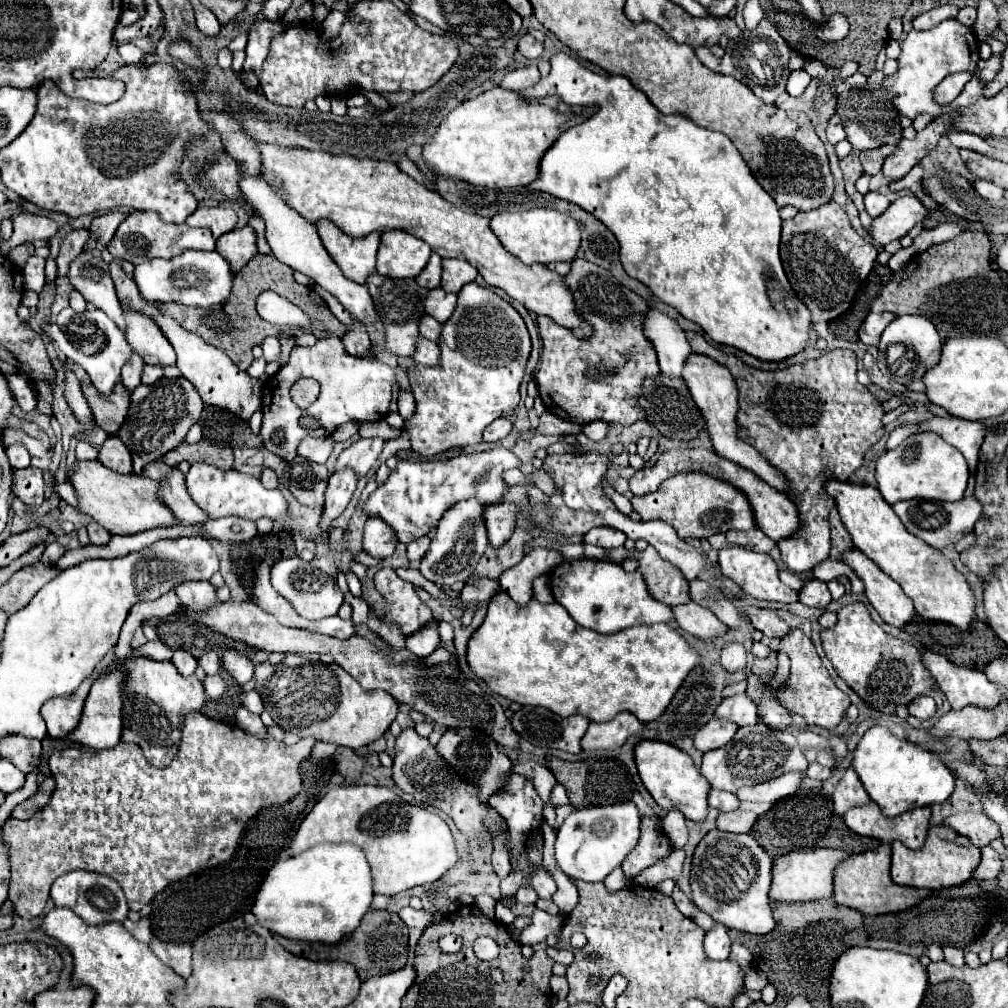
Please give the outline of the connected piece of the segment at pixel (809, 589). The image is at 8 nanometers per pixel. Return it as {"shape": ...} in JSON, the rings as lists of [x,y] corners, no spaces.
{"shape":[[[809,580],[801,592],[799,592],[799,600],[805,604],[805,606],[817,606],[821,610],[825,610],[831,602],[831,594],[827,590],[827,584],[821,582],[821,580]]]}

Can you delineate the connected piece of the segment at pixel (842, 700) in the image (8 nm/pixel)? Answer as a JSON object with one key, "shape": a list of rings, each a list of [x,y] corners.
{"shape":[[[791,628],[783,638],[781,638],[781,646],[779,650],[787,652],[791,658],[791,674],[787,678],[787,688],[779,694],[779,702],[783,706],[787,706],[791,712],[803,716],[807,720],[807,724],[817,724],[823,728],[835,728],[841,718],[843,712],[847,710],[849,696],[843,694],[833,678],[829,676],[827,668],[823,666],[813,642],[809,640],[809,636],[805,636],[799,628]]]}

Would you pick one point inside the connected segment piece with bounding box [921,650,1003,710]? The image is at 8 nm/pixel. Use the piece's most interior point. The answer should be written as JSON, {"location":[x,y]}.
{"location":[962,686]}

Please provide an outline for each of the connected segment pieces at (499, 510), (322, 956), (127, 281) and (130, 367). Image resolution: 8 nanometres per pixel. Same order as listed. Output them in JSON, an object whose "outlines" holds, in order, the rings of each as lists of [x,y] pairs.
{"outlines":[[[[509,502],[487,506],[485,524],[487,524],[487,534],[489,534],[491,546],[503,546],[511,538],[511,534],[515,530],[517,512],[519,512],[519,508]]],[[[369,910],[363,916],[359,928],[337,944],[315,944],[315,942],[307,944],[307,942],[287,940],[287,938],[279,938],[279,936],[275,936],[275,940],[287,952],[291,952],[295,956],[303,956],[307,960],[343,960],[343,962],[349,962],[357,968],[361,980],[367,980],[367,978],[377,976],[377,974],[401,970],[407,964],[407,952],[409,952],[409,932],[407,932],[405,922],[397,914],[389,914],[387,910]]],[[[111,262],[109,266],[109,272],[111,272],[111,278],[115,282],[115,288],[117,288],[117,296],[121,302],[125,304],[131,304],[135,306],[135,310],[147,314],[149,318],[153,318],[159,328],[163,330],[163,334],[169,338],[171,346],[175,348],[177,352],[177,368],[181,370],[181,374],[193,382],[193,386],[197,388],[199,396],[203,398],[205,404],[211,404],[211,406],[219,406],[219,408],[225,408],[233,414],[237,414],[239,418],[243,418],[245,422],[261,408],[261,382],[257,378],[251,378],[247,372],[239,370],[227,354],[223,354],[223,350],[203,342],[197,334],[193,332],[187,332],[185,328],[181,328],[173,318],[167,318],[163,316],[155,304],[149,304],[141,298],[139,290],[137,290],[137,284],[121,270],[121,266],[117,262]]],[[[133,352],[131,360],[123,366],[123,370],[121,370],[121,382],[125,384],[125,388],[127,388],[129,392],[133,392],[133,390],[141,384],[141,370],[143,370],[143,364],[145,364],[145,362],[141,360],[141,356]]]]}

